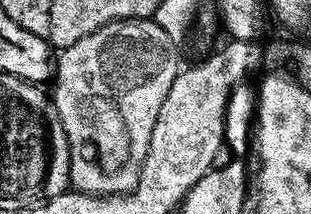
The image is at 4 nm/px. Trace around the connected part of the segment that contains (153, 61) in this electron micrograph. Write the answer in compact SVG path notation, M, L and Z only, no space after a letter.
M135 17L125 21L106 23L98 31L86 35L86 39L78 39L78 43L59 50L54 61L54 86L56 85L56 90L51 90L50 96L56 104L58 119L62 119L62 127L66 131L66 139L68 140L68 178L73 190L93 195L119 195L121 193L130 193L136 188L142 171L142 163L150 151L150 135L154 135L154 123L158 119L158 111L162 111L162 102L166 99L166 91L170 91L170 83L174 83L174 79L182 68L180 53L176 49L179 49L176 40L170 35L166 35L166 31L162 31L162 27L155 19Z

